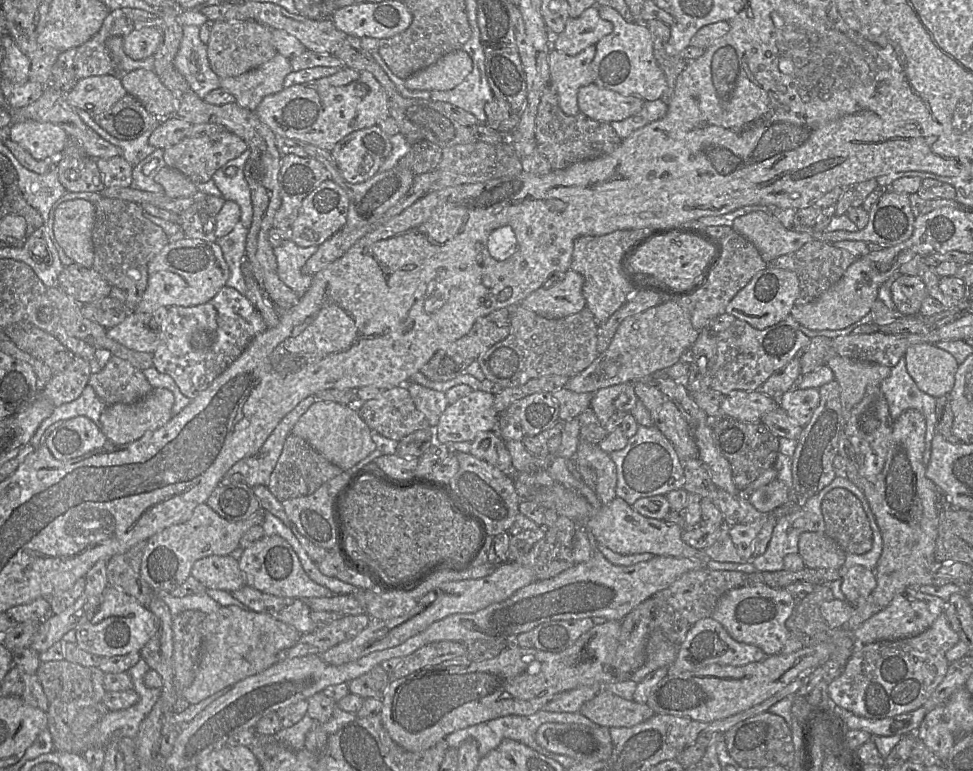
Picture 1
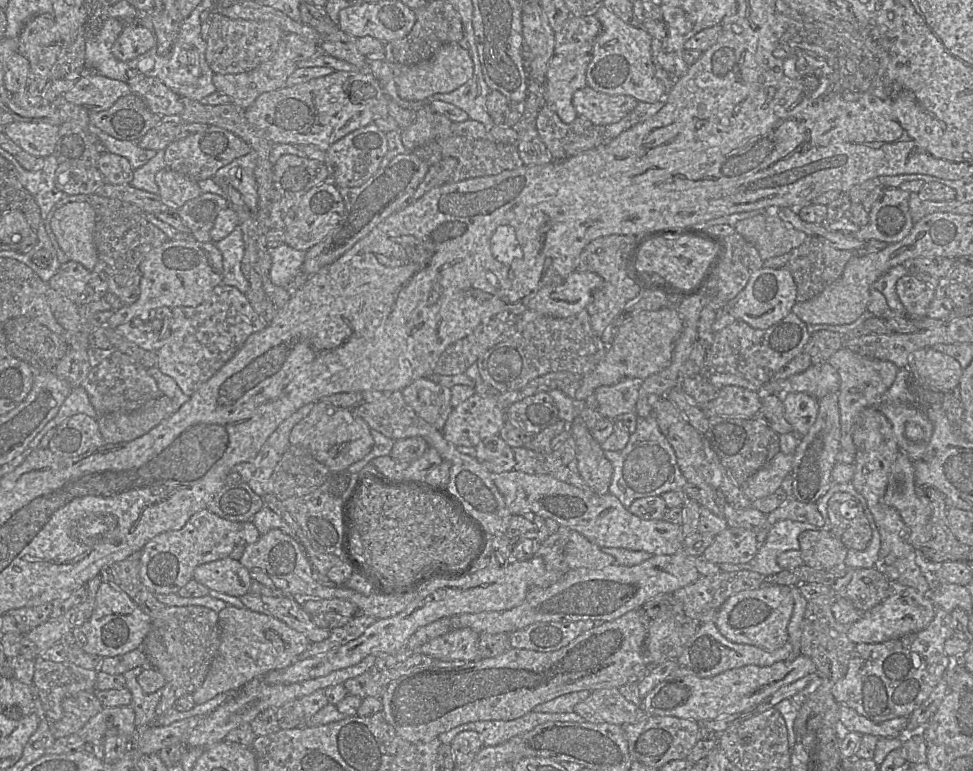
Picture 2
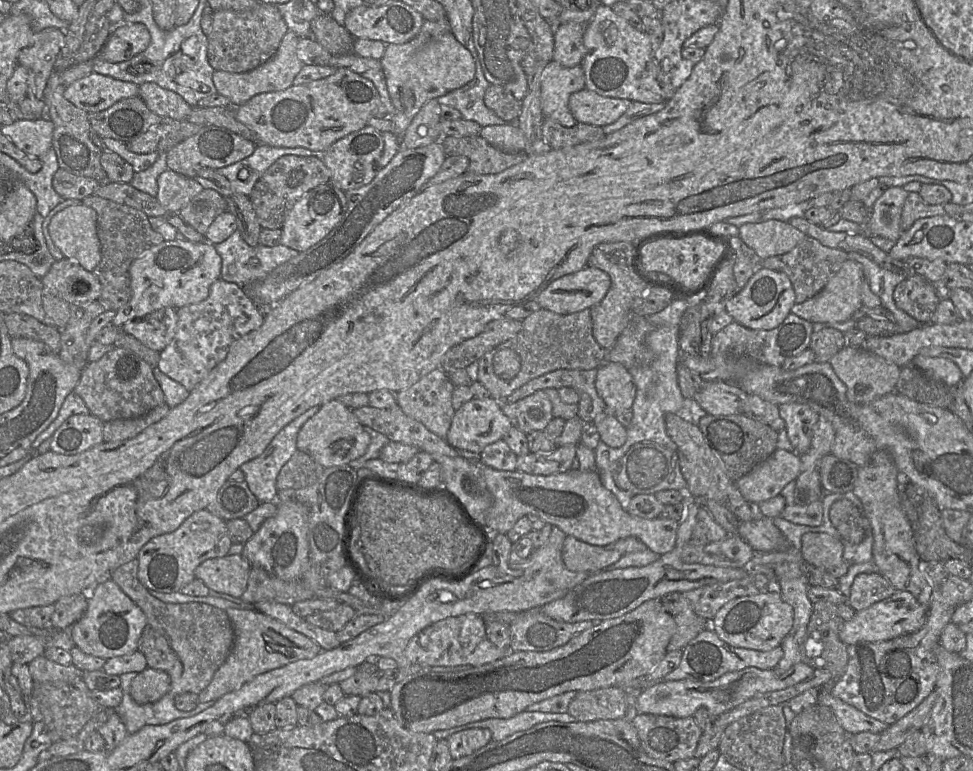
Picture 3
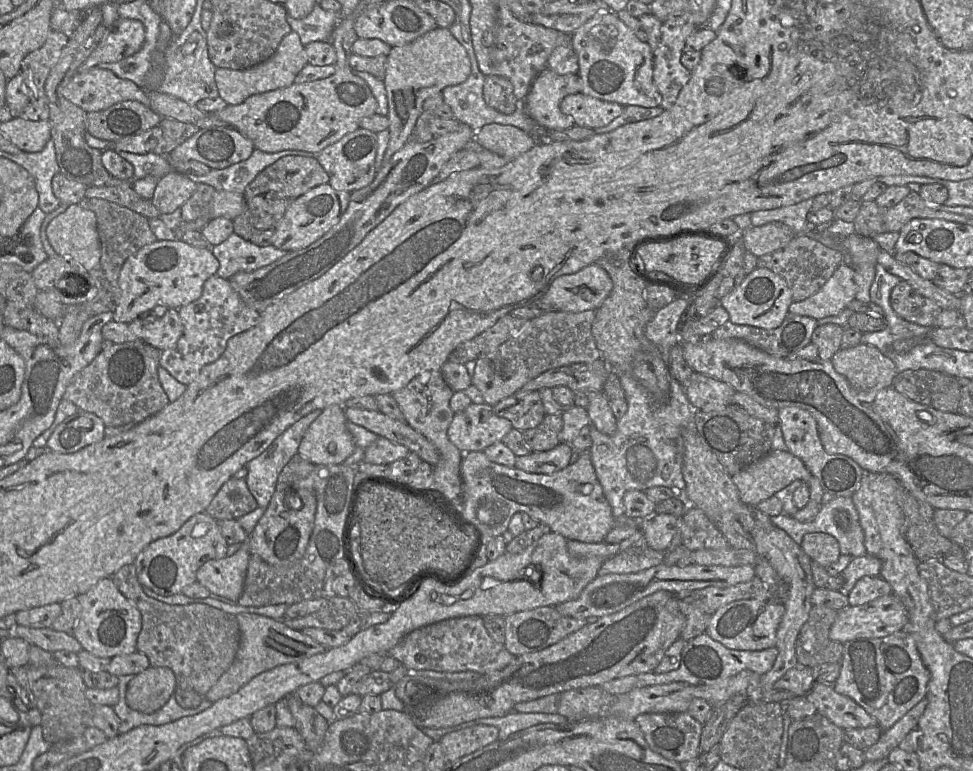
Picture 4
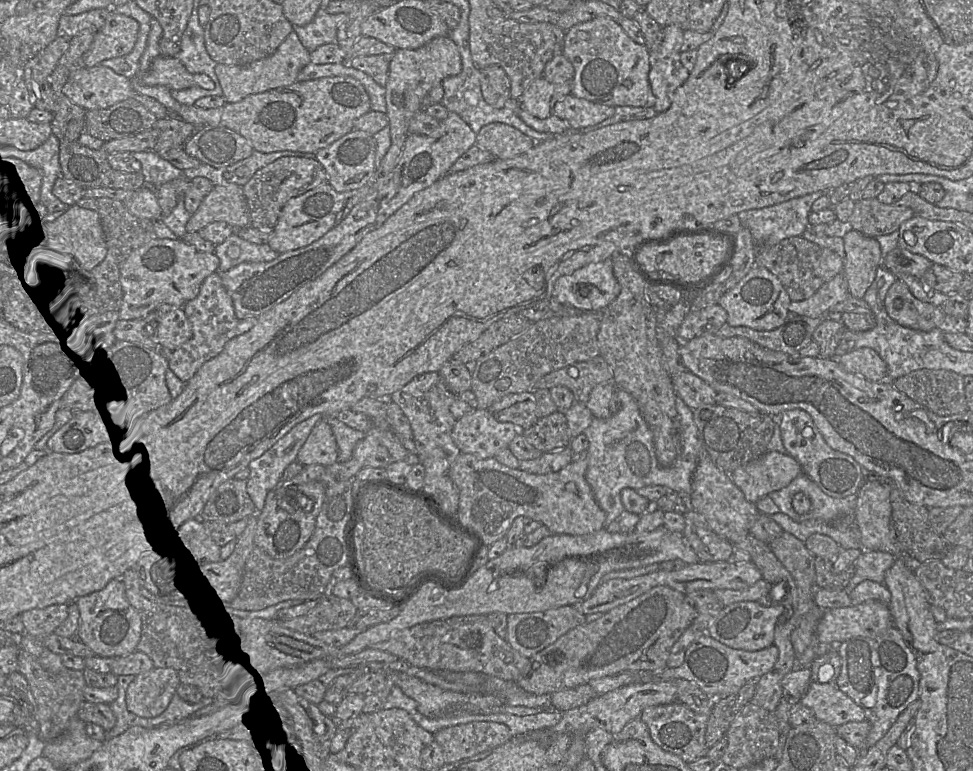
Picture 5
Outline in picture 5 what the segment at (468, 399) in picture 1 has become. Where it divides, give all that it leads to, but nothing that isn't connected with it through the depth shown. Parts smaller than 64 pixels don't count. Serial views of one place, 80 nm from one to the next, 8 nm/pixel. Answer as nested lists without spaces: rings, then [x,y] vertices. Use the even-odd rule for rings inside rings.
[[[473,408],[456,421],[452,438],[461,453],[486,459],[508,448],[518,433],[517,425],[498,421],[489,409]]]

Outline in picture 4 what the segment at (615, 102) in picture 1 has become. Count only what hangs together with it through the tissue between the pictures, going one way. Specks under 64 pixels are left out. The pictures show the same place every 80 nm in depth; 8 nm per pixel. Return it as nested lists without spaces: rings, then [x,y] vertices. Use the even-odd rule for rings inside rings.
[[[582,92],[567,95],[560,103],[561,112],[573,117],[576,126],[590,129],[608,125],[620,116],[624,107]]]

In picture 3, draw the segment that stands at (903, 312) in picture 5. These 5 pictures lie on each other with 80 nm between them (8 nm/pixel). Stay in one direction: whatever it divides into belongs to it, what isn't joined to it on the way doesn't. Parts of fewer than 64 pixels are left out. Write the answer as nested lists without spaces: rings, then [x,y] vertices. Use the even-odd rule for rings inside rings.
[[[909,275],[894,290],[894,301],[898,308],[921,324],[932,323],[932,316],[943,297],[939,286],[920,275]]]

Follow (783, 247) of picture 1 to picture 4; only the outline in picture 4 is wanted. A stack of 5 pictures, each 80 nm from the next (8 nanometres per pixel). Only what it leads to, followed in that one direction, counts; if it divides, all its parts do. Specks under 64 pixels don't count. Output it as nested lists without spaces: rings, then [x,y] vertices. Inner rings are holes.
[[[771,222],[762,226],[751,226],[741,231],[738,236],[746,251],[760,257],[784,247],[795,235],[785,224]]]

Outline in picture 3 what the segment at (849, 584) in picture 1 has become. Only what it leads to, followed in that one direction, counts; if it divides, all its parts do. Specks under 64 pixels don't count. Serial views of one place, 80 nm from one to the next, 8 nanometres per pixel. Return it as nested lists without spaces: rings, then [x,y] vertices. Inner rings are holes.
[[[879,572],[857,575],[851,586],[848,604],[857,612],[890,597],[895,588]]]

